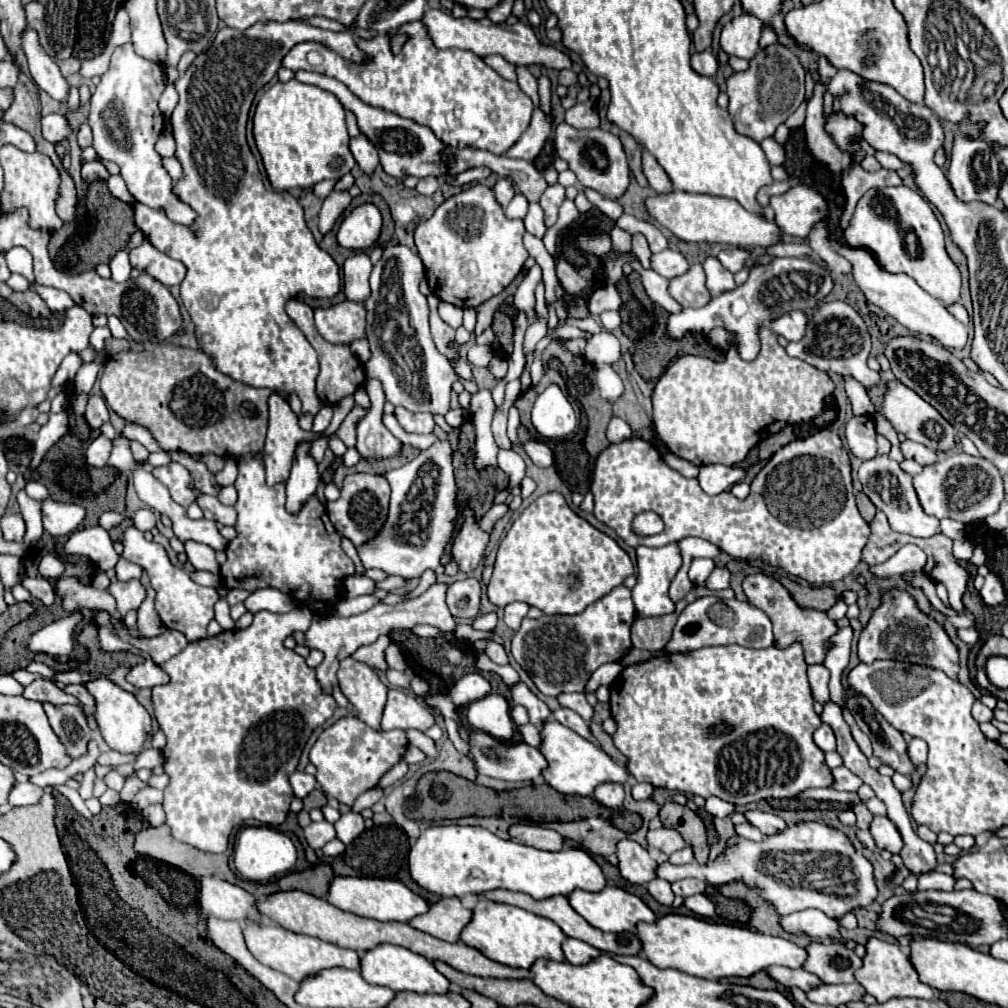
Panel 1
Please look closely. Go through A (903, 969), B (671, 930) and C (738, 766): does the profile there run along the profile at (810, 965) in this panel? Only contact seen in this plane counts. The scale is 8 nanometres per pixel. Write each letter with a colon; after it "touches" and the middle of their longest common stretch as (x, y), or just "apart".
A: touches (857, 969)
B: touches (806, 956)
C: apart

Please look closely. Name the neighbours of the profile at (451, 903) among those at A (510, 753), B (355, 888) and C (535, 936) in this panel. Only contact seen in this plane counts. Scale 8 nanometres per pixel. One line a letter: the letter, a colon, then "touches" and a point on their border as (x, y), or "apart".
A: apart
B: touches (419, 914)
C: touches (465, 925)

